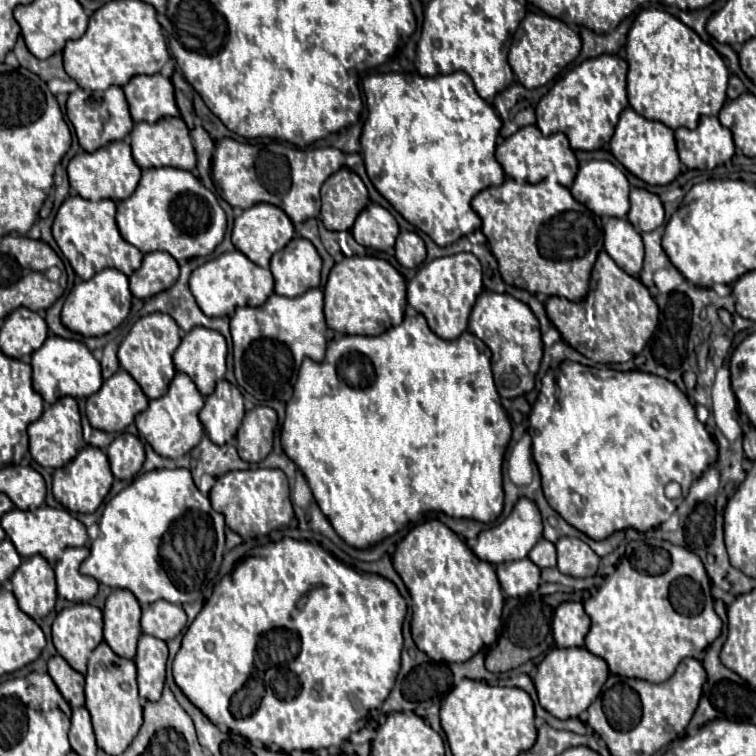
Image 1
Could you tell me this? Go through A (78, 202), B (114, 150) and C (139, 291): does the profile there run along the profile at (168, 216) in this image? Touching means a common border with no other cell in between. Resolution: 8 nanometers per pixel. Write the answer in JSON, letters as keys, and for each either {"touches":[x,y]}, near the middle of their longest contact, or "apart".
{"A":{"touches":[126,241]},"B":{"touches":[134,189]},"C":{"touches":[166,252]}}

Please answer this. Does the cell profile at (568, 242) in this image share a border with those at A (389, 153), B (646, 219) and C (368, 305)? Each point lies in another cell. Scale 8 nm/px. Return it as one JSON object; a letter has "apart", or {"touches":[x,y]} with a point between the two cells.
{"A":{"touches":[479,192]},"B":"apart","C":"apart"}

